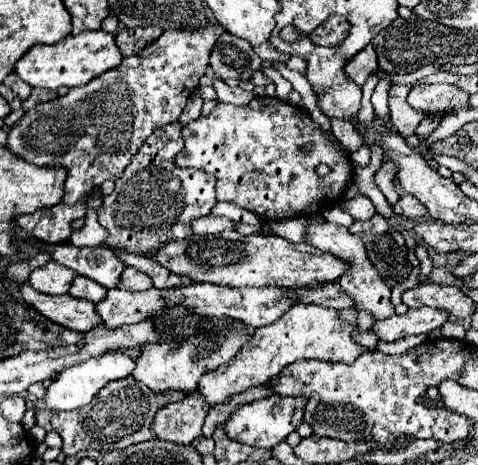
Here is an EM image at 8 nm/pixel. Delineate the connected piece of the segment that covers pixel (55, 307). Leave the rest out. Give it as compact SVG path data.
M21 282L19 292L25 304L33 306L35 310L39 310L39 314L43 314L45 318L49 318L51 322L63 328L87 332L95 328L101 320L95 312L95 304L83 298L73 298L71 294L49 296L49 294L37 292L29 282Z

